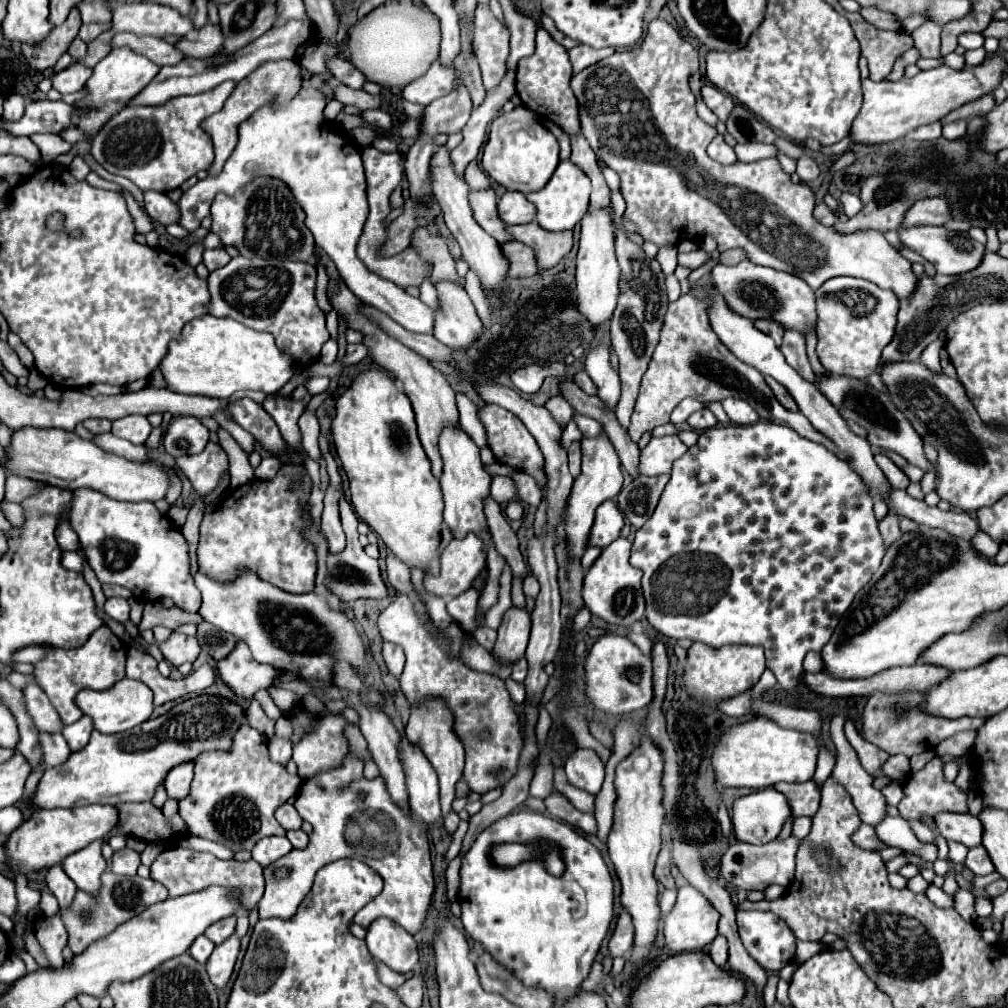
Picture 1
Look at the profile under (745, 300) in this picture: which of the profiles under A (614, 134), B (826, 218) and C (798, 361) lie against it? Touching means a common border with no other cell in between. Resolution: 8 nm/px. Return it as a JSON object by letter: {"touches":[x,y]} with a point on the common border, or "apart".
{"A":{"touches":[783,271]},"B":"apart","C":{"touches":[795,328]}}

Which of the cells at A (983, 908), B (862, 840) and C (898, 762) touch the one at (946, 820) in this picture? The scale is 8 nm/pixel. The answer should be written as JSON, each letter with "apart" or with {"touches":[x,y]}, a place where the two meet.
{"A":"apart","B":"apart","C":"apart"}

